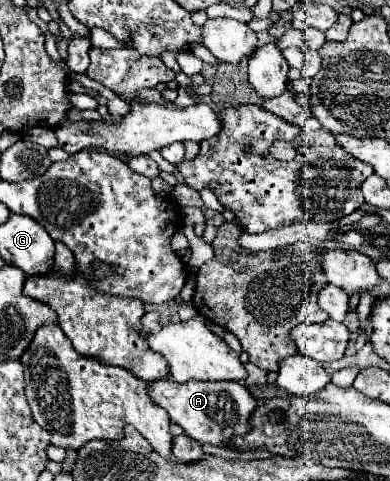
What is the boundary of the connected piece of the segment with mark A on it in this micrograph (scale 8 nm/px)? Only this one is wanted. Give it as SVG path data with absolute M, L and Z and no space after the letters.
M165 377L149 385L151 397L161 405L173 423L183 427L183 431L199 443L225 445L233 435L245 435L249 431L249 415L257 407L257 401L251 397L247 387L237 381L185 381L179 385Z

